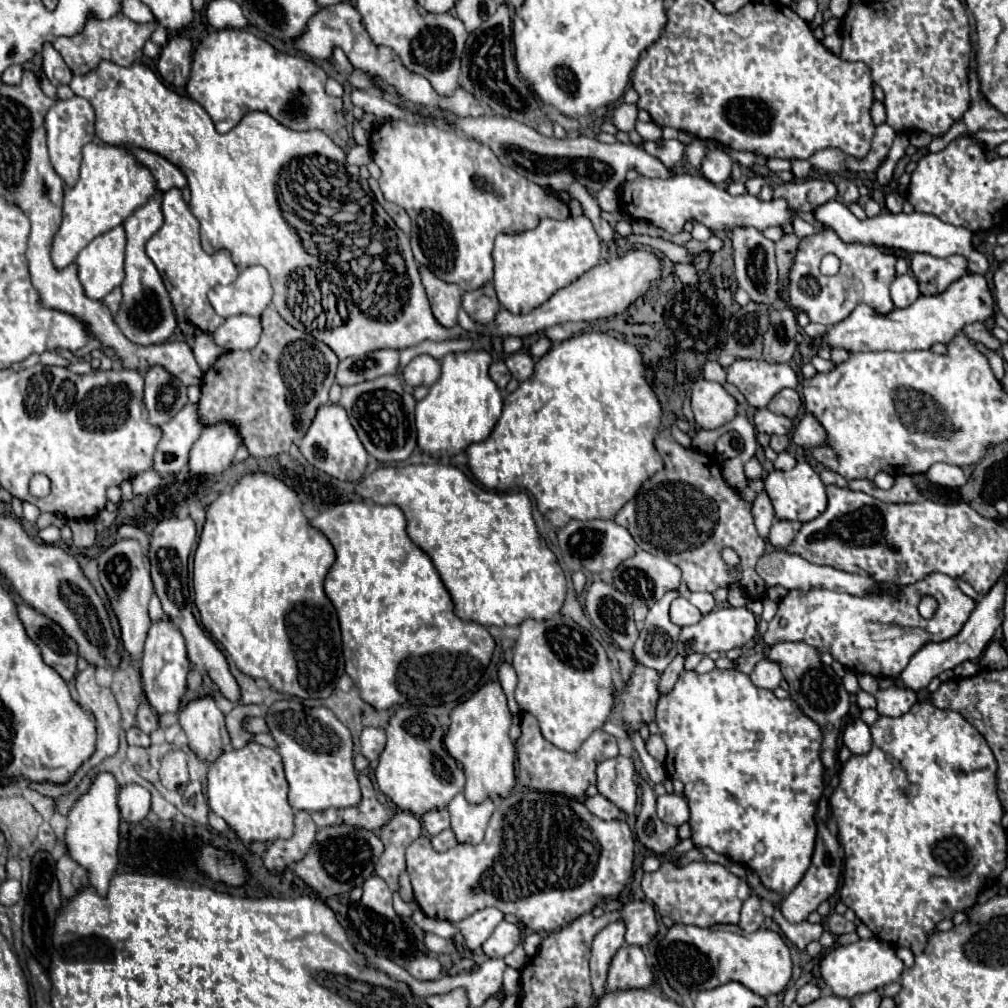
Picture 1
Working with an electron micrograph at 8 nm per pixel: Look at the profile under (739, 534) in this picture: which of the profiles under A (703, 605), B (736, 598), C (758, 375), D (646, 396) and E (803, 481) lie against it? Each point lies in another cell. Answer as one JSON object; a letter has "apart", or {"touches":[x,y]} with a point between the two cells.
{"A":{"touches":[701,591]},"B":{"touches":[741,589]},"C":"apart","D":{"touches":[648,477]},"E":"apart"}

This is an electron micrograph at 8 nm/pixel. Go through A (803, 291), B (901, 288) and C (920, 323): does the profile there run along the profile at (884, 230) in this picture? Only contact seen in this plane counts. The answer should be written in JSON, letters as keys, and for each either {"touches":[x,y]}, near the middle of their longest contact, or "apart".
{"A":{"touches":[855,242]},"B":"apart","C":{"touches":[976,273]}}

